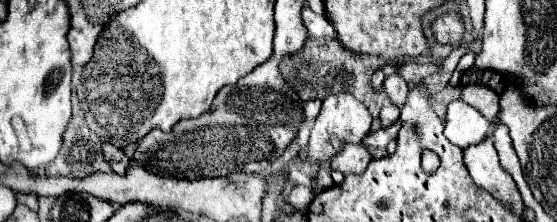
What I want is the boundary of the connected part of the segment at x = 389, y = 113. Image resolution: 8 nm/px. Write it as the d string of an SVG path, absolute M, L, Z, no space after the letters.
M387 102L383 108L381 108L381 122L383 122L383 128L385 126L389 126L389 124L393 124L393 122L397 122L397 118L399 118L399 108L395 106L395 104L391 104L391 102Z

